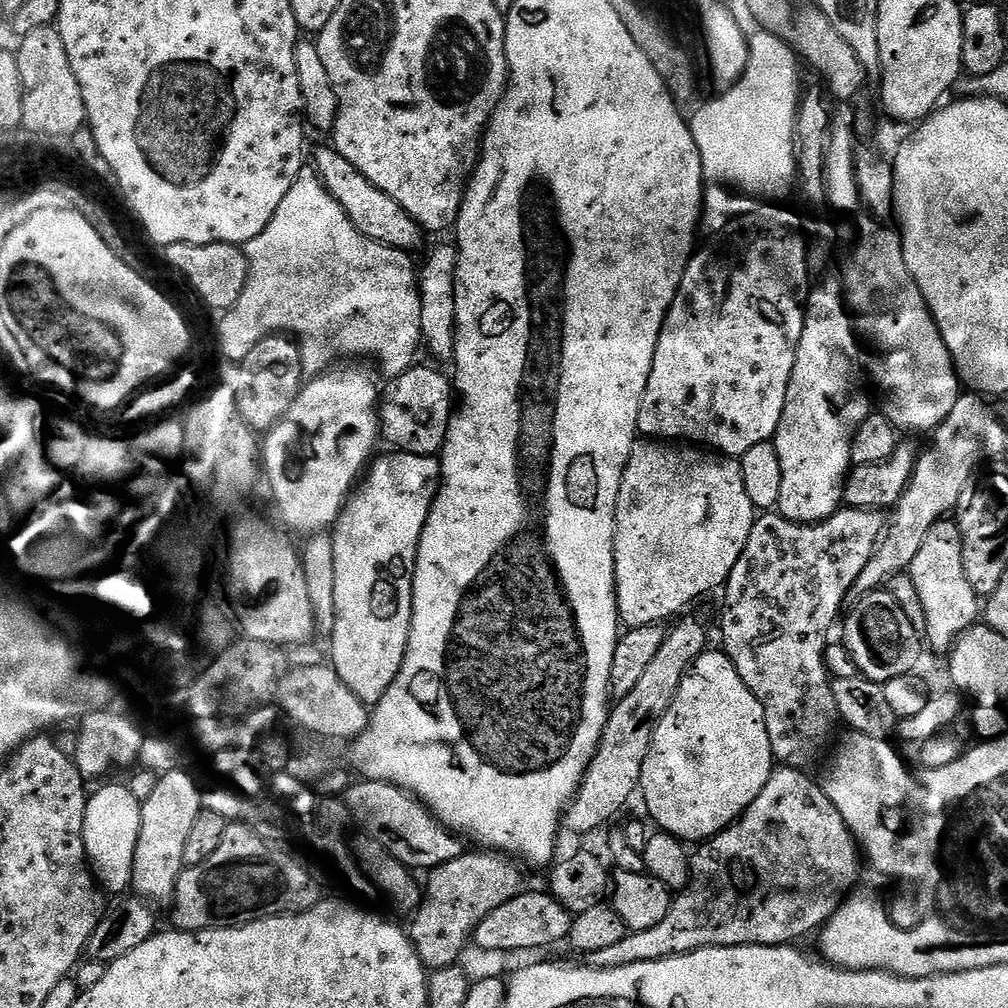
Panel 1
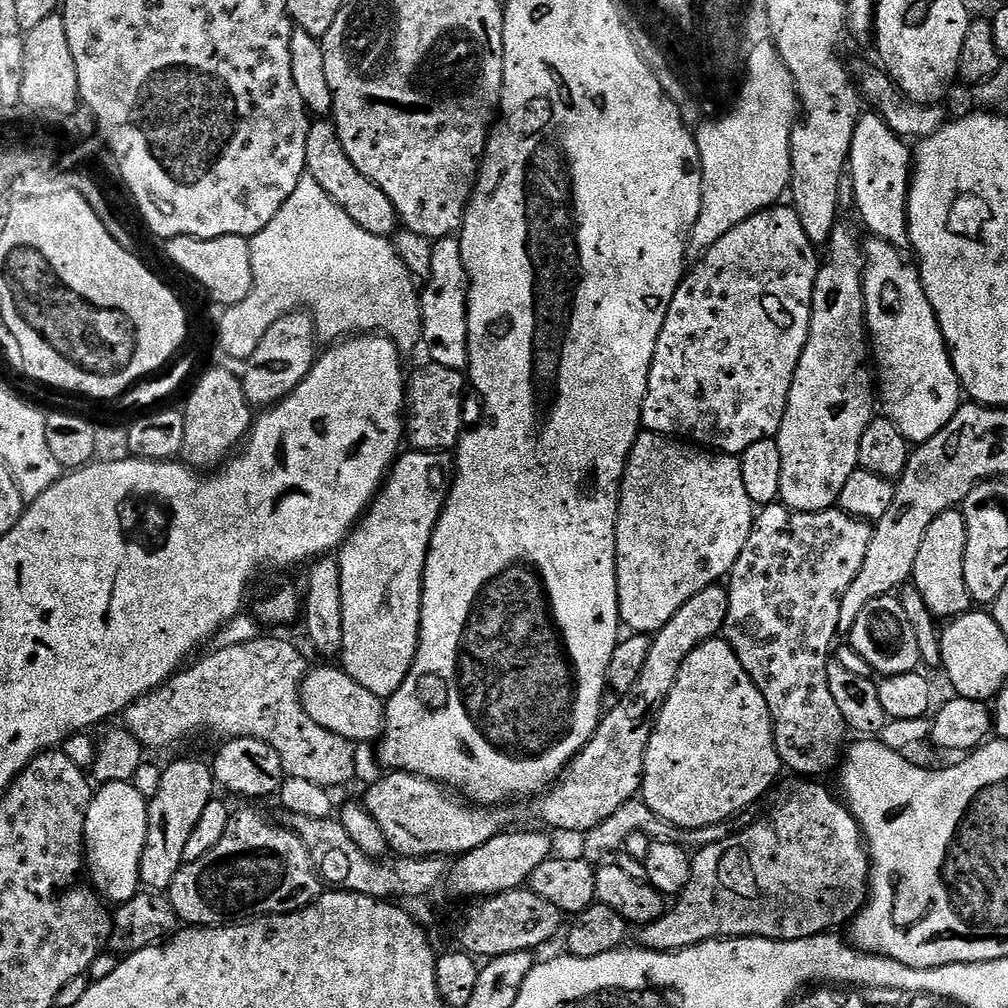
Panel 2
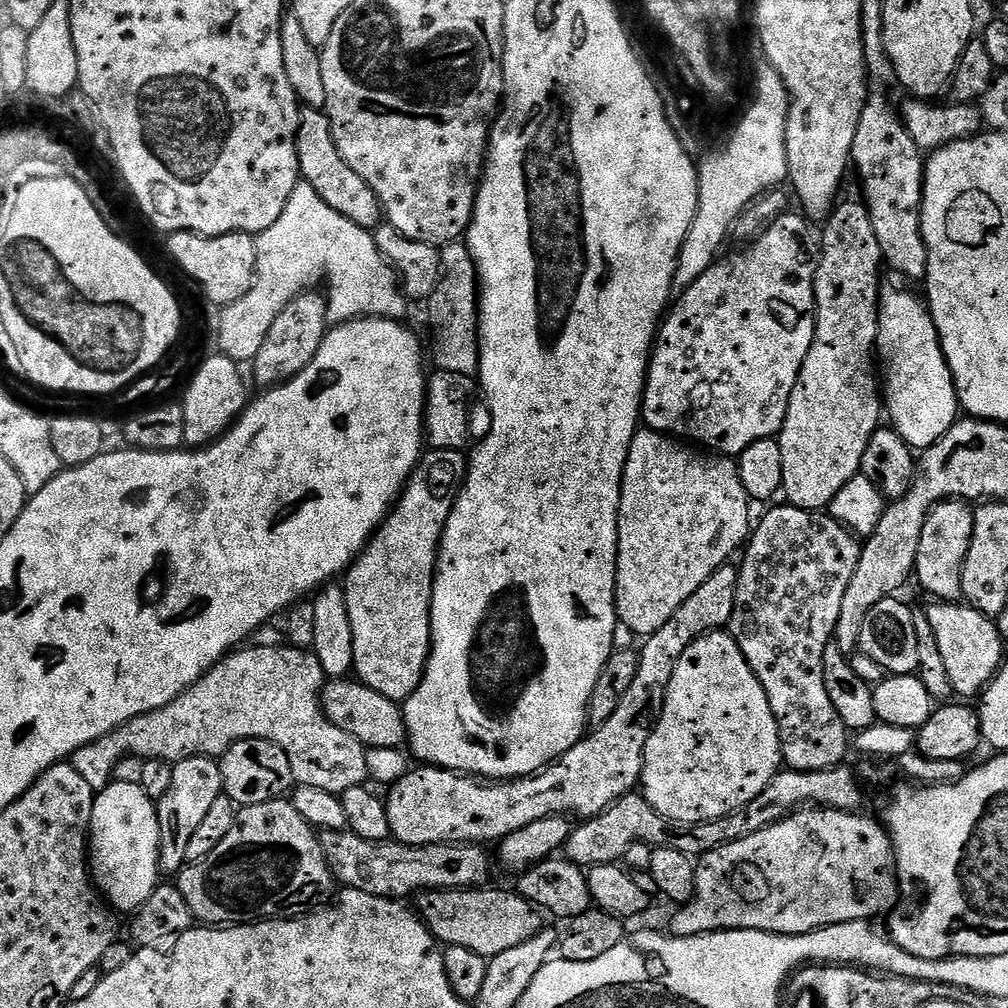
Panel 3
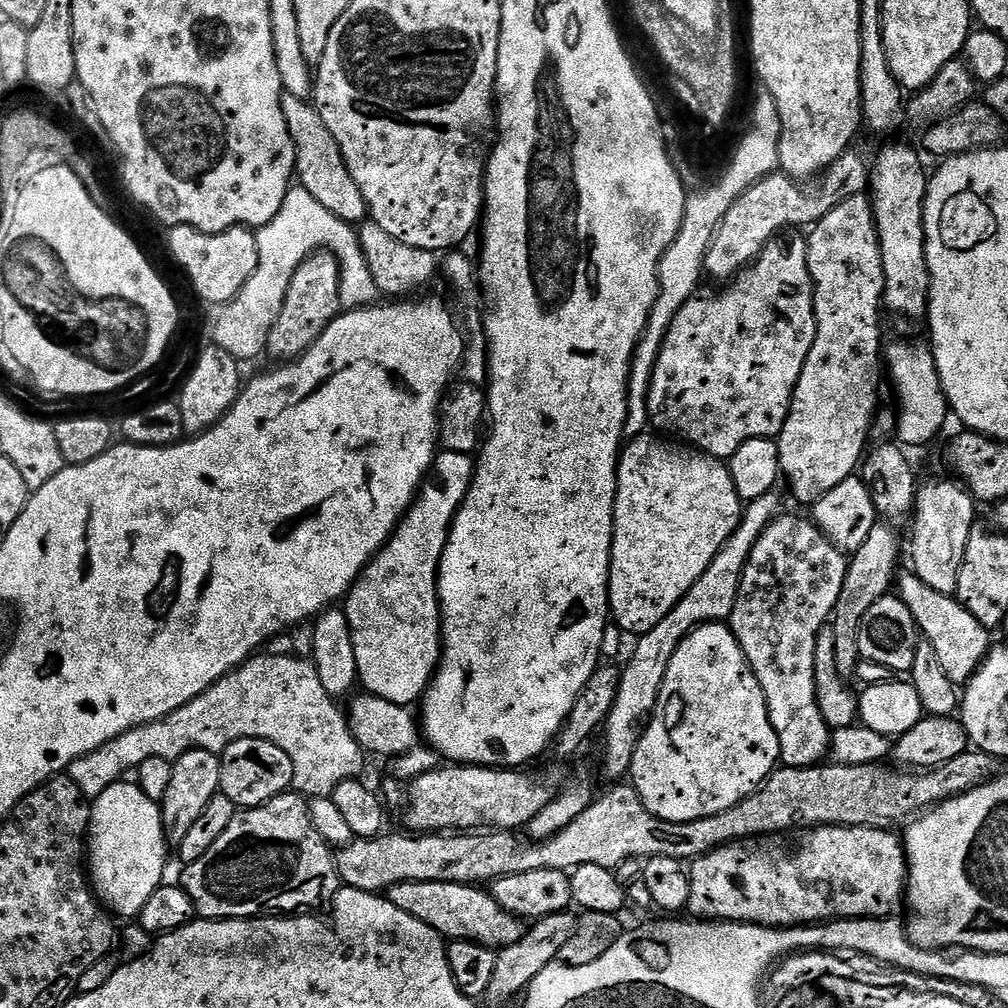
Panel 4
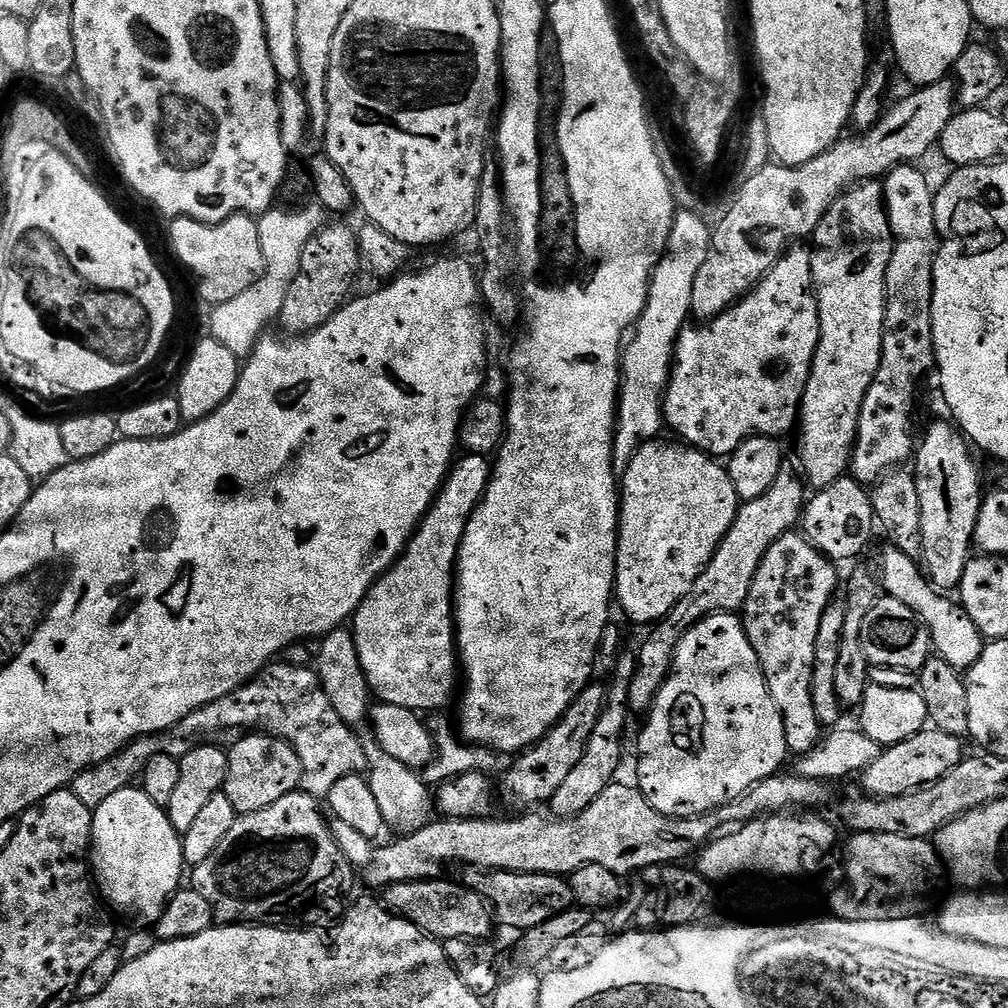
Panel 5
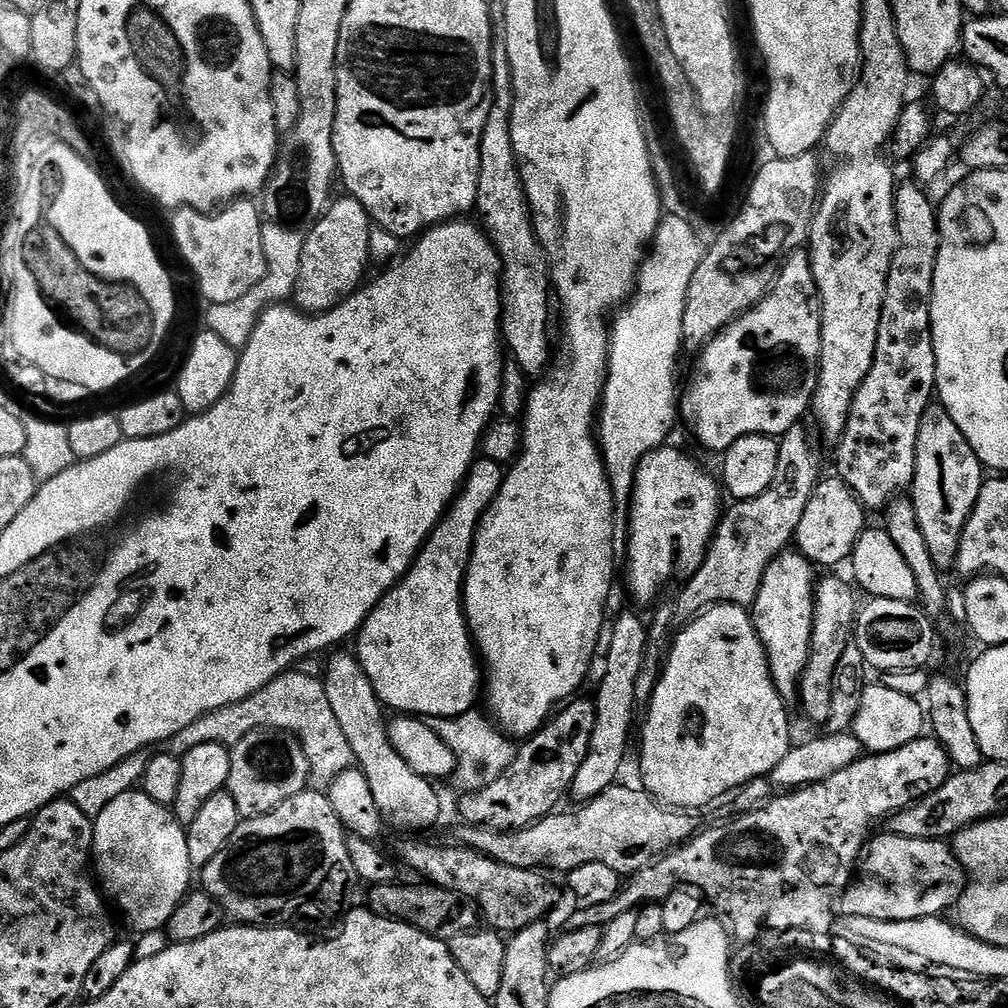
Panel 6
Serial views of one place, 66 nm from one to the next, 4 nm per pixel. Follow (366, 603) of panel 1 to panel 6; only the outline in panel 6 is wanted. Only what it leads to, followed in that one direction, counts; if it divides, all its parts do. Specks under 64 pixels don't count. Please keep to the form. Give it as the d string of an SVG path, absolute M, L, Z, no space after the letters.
M477 455L460 491L452 499L452 505L420 547L420 553L408 567L406 575L396 581L395 586L378 602L378 606L374 606L355 637L354 655L360 661L362 670L369 676L376 697L381 705L389 709L397 708L397 713L411 714L417 718L447 718L461 716L477 707L476 695L479 697L482 692L482 668L478 663L472 633L468 630L468 620L464 616L464 578L480 520L502 488L505 471L505 465L484 455Z

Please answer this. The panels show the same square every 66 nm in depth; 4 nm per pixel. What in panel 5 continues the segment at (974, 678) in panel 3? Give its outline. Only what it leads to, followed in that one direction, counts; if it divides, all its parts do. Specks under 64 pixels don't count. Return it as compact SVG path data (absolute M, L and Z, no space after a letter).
M893 546L886 547L880 556L878 579L880 587L891 599L910 606L920 615L920 621L928 628L932 636L935 655L941 656L950 666L958 670L973 668L984 653L985 639L981 636L978 626L964 613L963 608L955 599L947 600L943 591L937 590L931 580L922 571L921 565L912 560L902 550Z

